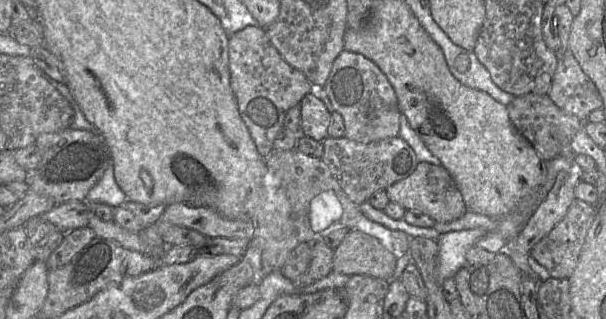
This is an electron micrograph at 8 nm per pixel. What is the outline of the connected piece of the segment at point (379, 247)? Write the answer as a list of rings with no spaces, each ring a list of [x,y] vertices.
[[[350,230],[334,249],[333,272],[391,280],[396,262],[394,253],[378,237]]]

